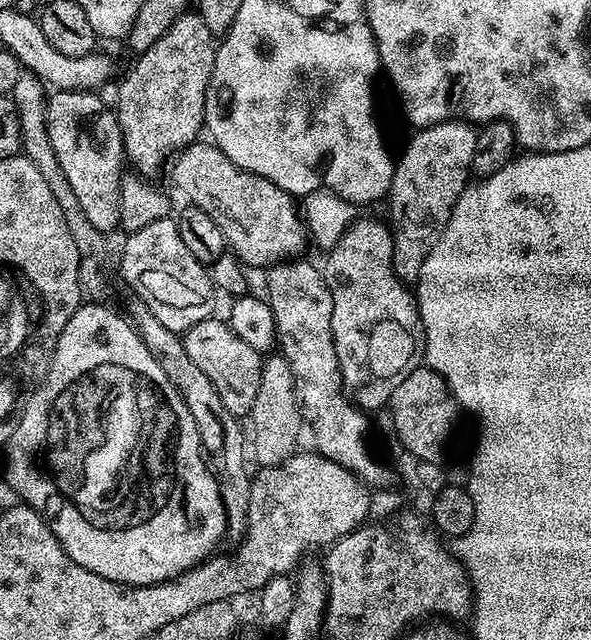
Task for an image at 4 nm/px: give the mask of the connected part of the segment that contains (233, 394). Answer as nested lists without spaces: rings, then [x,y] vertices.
[[[213,316],[194,324],[189,330],[183,331],[186,356],[202,368],[202,372],[214,384],[214,392],[222,396],[222,404],[230,413],[237,416],[248,416],[252,413],[252,405],[258,393],[258,384],[262,377],[261,351],[250,348],[246,340],[241,340],[235,332],[229,328],[223,317]]]

